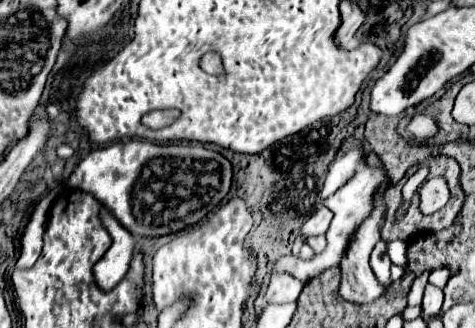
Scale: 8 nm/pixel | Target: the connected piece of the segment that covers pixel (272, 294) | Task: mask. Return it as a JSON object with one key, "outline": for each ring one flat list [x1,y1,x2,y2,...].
{"outline":[[275,272,267,286,267,300,273,304,295,302,303,288,305,288,305,284,301,284,299,278,293,278,287,272]]}

